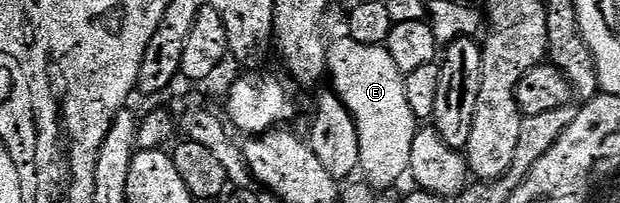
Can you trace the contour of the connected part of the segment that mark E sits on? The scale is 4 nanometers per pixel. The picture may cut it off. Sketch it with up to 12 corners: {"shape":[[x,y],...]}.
{"shape":[[381,45],[329,46],[333,92],[354,116],[378,187],[410,173],[418,132],[404,74]]}

